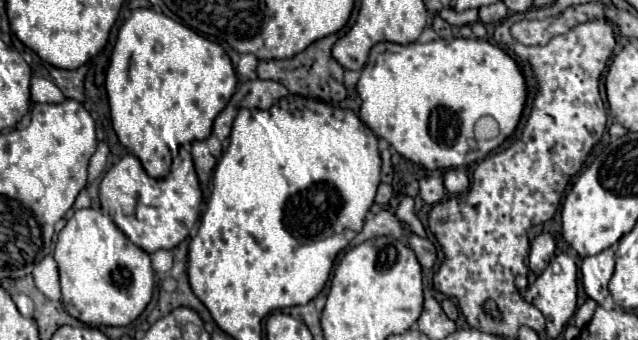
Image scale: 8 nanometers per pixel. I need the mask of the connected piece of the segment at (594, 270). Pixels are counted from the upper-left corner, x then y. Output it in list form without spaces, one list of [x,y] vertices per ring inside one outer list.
[[[610,248],[602,250],[596,256],[588,256],[582,262],[582,284],[586,294],[596,300],[598,304],[604,304],[604,298],[608,296],[608,282],[614,274],[615,252]]]

